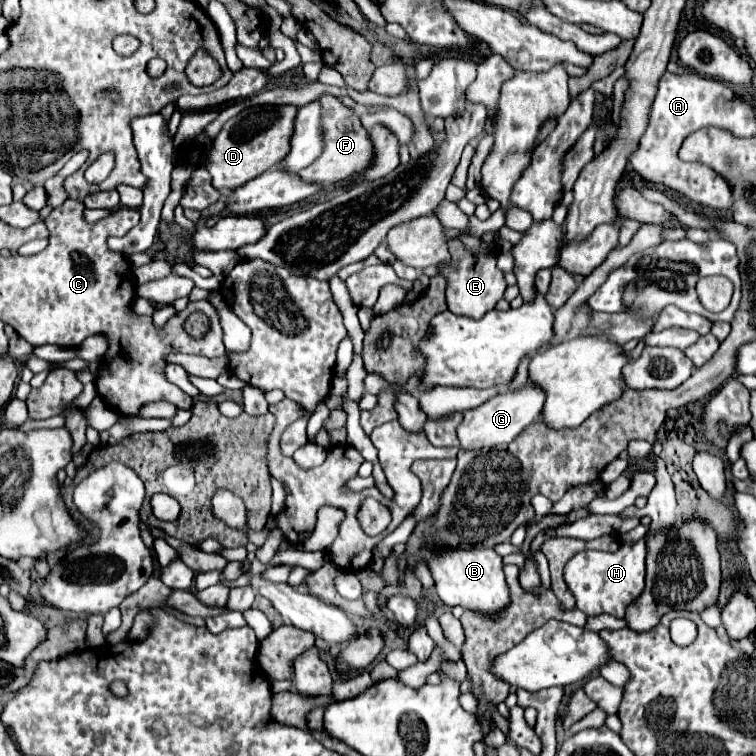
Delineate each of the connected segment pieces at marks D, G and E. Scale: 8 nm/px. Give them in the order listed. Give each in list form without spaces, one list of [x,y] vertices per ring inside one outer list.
[[[251,106],[233,116],[215,136],[213,150],[205,160],[205,168],[213,178],[213,186],[217,190],[233,190],[279,164],[289,152],[295,116],[297,106]]]
[[[527,382],[517,392],[507,390],[473,410],[465,410],[463,422],[457,426],[457,438],[461,442],[461,448],[463,450],[481,450],[481,448],[493,448],[499,444],[513,442],[519,436],[519,432],[525,430],[541,414],[543,402],[545,402],[543,390],[537,388],[535,384]]]
[[[449,240],[447,244],[451,252],[451,262],[437,266],[439,274],[447,280],[447,306],[453,314],[481,318],[485,312],[495,308],[495,304],[503,298],[503,292],[507,288],[505,274],[497,268],[497,244],[481,242],[477,252],[469,250],[459,240]]]

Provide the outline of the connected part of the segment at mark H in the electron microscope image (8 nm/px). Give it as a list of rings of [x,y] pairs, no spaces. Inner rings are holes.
[[[645,538],[623,544],[617,552],[583,550],[575,554],[565,566],[565,582],[577,598],[577,608],[587,616],[611,614],[615,618],[625,616],[625,608],[643,592],[645,586]]]

